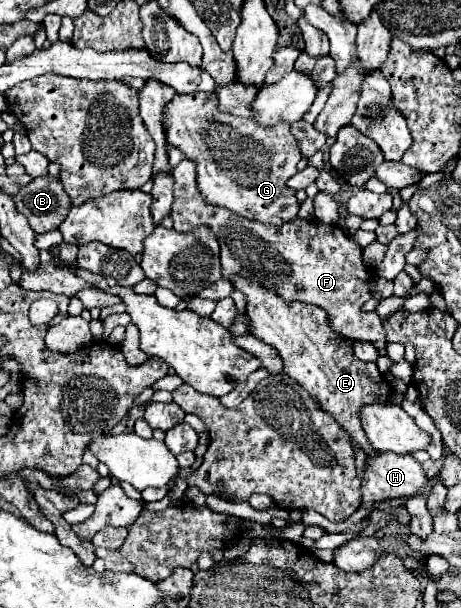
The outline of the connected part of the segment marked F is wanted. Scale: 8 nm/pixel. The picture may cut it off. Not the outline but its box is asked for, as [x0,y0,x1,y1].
[171,158,385,342]

